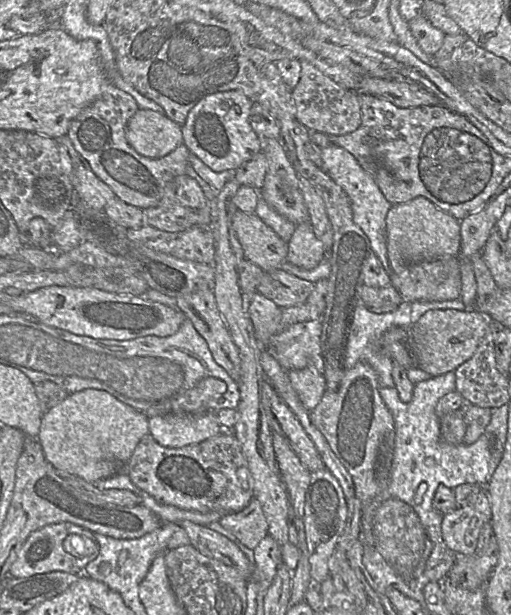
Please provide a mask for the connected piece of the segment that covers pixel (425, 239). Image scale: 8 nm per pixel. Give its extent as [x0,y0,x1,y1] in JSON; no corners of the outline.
[385,197,460,271]

